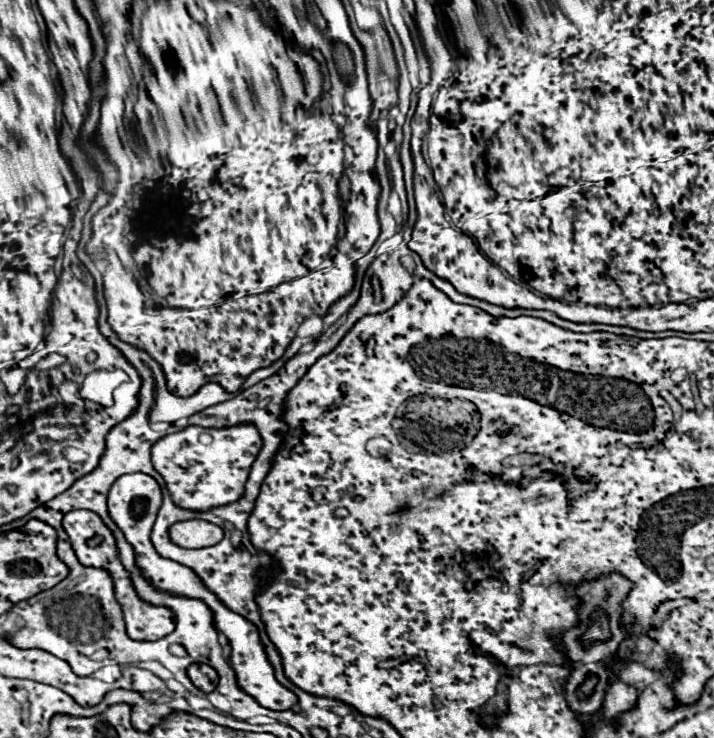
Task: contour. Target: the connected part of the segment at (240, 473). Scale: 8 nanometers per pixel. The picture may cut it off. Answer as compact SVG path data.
M236 424L226 428L188 426L176 434L160 438L152 446L152 462L162 474L174 504L196 512L208 512L208 508L232 504L244 496L244 484L260 448L260 432L256 432L252 424Z

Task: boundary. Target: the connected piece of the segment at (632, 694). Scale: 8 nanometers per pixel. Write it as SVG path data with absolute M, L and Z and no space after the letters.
M612 684L610 692L604 698L604 716L606 718L616 718L620 712L632 708L636 704L638 692L626 684Z

